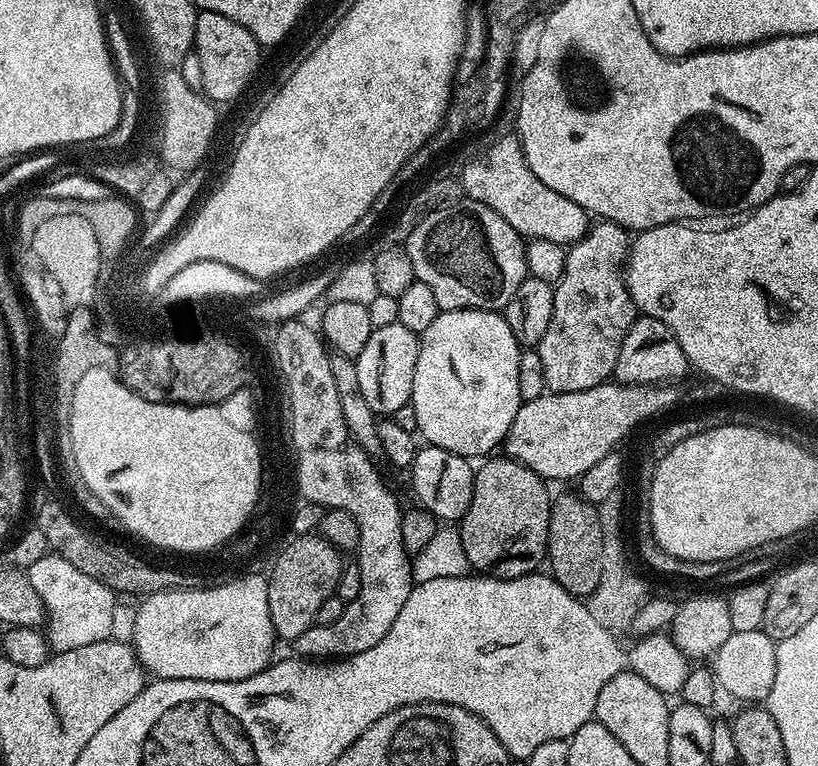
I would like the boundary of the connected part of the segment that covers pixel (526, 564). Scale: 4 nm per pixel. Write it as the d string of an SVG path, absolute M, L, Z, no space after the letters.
M500 454L497 460L488 458L481 468L475 469L474 490L466 514L458 521L458 531L462 538L462 550L466 550L469 565L477 573L496 577L498 580L513 580L519 576L531 576L539 564L545 563L548 555L548 527L550 526L550 495L544 487L544 477L534 474L516 460Z

